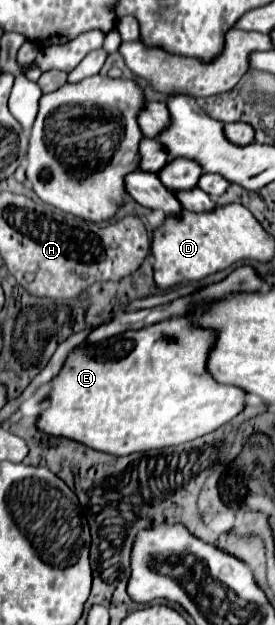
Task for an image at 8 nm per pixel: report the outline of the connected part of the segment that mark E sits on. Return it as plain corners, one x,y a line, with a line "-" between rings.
188,317
166,319
166,321
160,321
156,325
150,325
150,327
138,329
138,331
126,331
122,335
116,335
116,337
110,337
110,339
104,339
104,341
98,341
98,343
84,341
84,343
80,343
78,347
74,347
70,351
70,355
66,357
60,373
52,379
50,391
46,395
46,399
50,401
50,407
40,411
40,415
36,419
36,429
42,431
42,433
48,433
48,435
54,435
54,437
66,437
66,439
78,441
78,443
82,443
82,445
86,445
90,449
104,451
104,453
110,453
110,455
130,455
130,453
136,453
136,451
150,451
150,449
180,445
180,443
186,443
186,441
194,441
194,439
198,439
202,435
208,435
208,433
216,431
218,427
222,427
224,423
228,423
232,417
236,417
244,409
244,397
246,397
246,393
240,391
238,387
220,385
208,375
206,357
208,357
208,349
212,345
214,345
214,333
206,331
206,329
192,327

